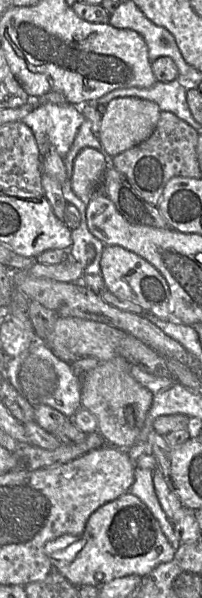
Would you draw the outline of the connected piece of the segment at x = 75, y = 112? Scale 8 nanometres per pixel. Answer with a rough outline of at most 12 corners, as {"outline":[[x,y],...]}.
{"outline":[[70,103],[42,104],[22,120],[42,158],[62,159],[84,121]]}

